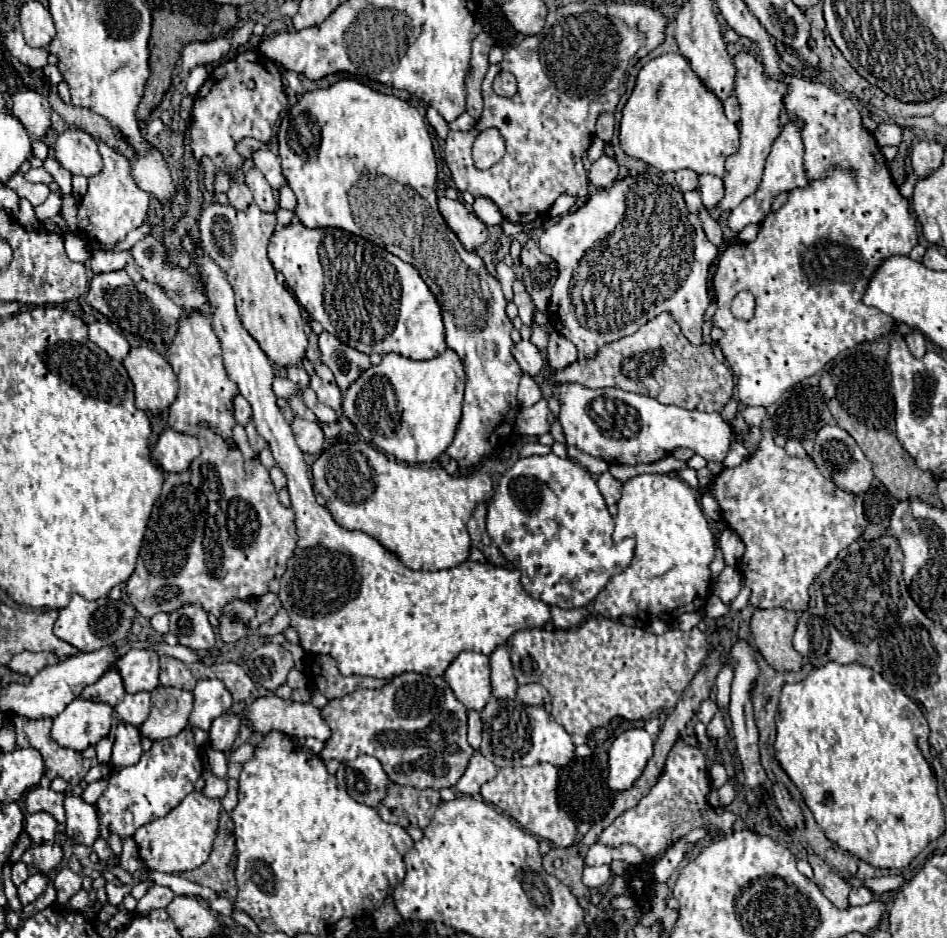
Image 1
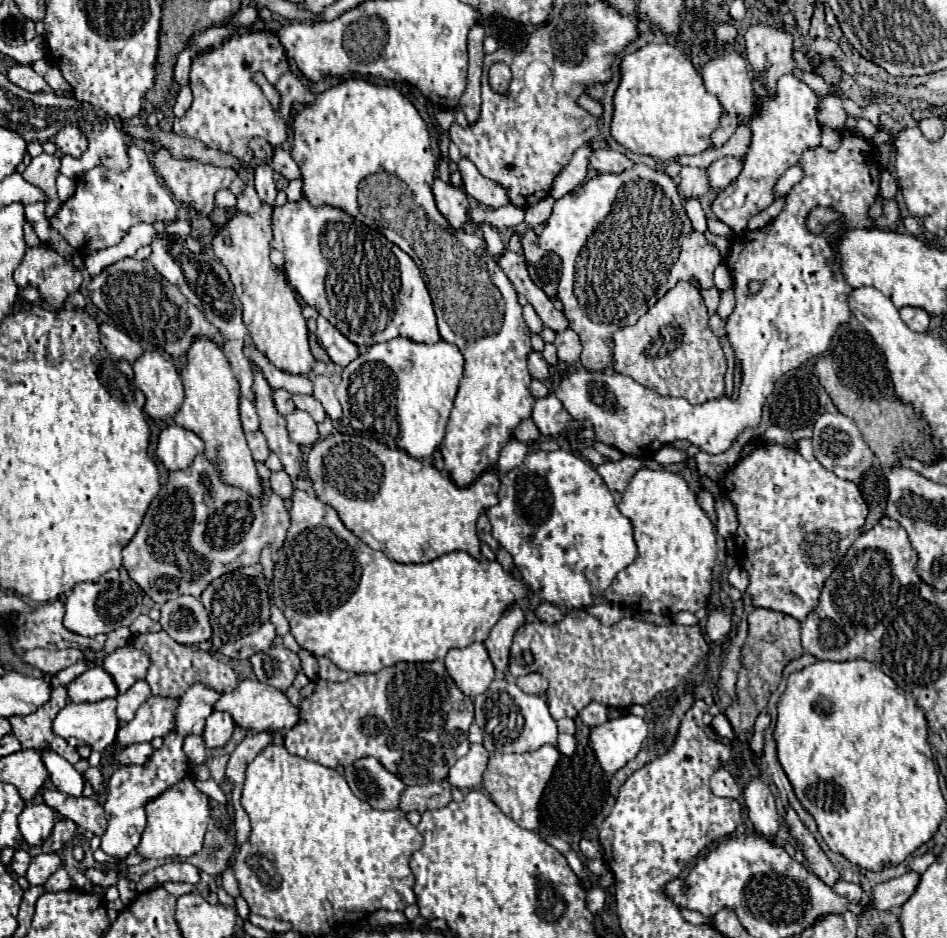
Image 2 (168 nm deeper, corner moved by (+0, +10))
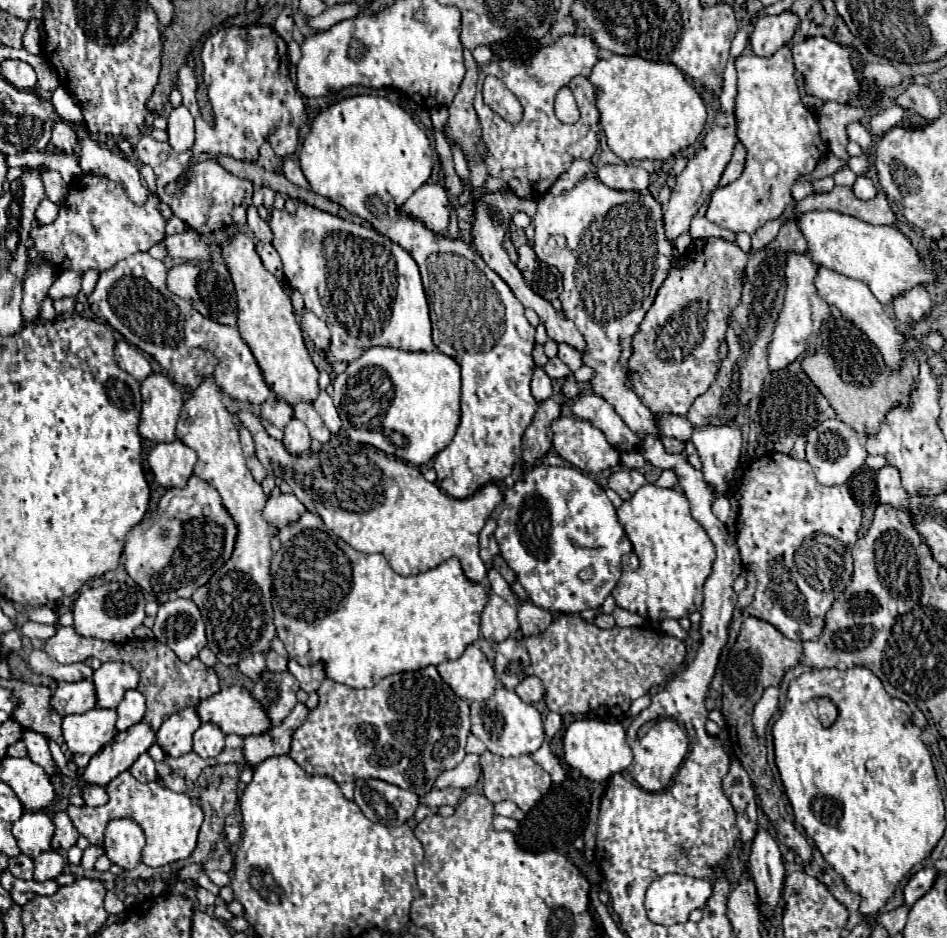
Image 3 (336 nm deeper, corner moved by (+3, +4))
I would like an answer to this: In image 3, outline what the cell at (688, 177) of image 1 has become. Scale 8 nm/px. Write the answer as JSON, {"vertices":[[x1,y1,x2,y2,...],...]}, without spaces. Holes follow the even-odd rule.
{"vertices":[[718,110,712,126,708,128,704,140,702,140,702,148,696,154,696,158,692,158,688,162,688,166,682,170,682,174,676,176,676,186,672,188,672,196,670,202,664,210,664,224,666,224,666,236,674,242,680,234,688,232,690,222,694,218,694,214,698,212,698,208,710,198,710,194,718,188,718,180,726,168,726,164,732,158,734,146,738,144,738,136,736,136,736,128,738,128,738,120,734,112,724,112]]}

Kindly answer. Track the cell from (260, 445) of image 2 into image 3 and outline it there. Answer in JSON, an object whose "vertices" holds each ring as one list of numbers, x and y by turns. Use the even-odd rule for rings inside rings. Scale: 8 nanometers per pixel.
{"vertices":[[250,456,250,458,246,460,246,464,248,464,248,470,252,472,252,476,254,476,256,482,262,482,262,480,266,478,266,470,264,470,264,466,260,464,260,460,258,460,256,456]]}

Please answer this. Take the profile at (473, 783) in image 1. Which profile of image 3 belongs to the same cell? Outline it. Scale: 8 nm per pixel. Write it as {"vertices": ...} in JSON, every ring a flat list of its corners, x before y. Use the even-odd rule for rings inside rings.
{"vertices":[[466,754,466,758,452,770,446,770,438,776,436,788,474,788,480,778,480,762,476,754]]}

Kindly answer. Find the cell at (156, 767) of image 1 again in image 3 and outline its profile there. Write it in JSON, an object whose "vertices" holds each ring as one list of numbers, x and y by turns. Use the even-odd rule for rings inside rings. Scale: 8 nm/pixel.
{"vertices":[[132,818,110,820,104,832,104,852,112,864,124,870,134,868,140,862,140,852,144,848,144,832,140,824]]}

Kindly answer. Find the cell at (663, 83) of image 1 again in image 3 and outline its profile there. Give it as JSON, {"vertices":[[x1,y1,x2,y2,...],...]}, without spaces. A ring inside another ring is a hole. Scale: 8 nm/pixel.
{"vertices":[[640,56,598,60,590,74,610,150,622,160,668,160,692,146,704,130,706,106,680,68]]}

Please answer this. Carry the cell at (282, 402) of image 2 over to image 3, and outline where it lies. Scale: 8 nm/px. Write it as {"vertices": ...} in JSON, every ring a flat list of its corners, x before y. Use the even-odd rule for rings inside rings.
{"vertices":[[270,398,268,402,264,402,260,406,260,414,268,422,272,422,276,428,284,428,292,418,292,406,288,402,284,402,284,400]]}

